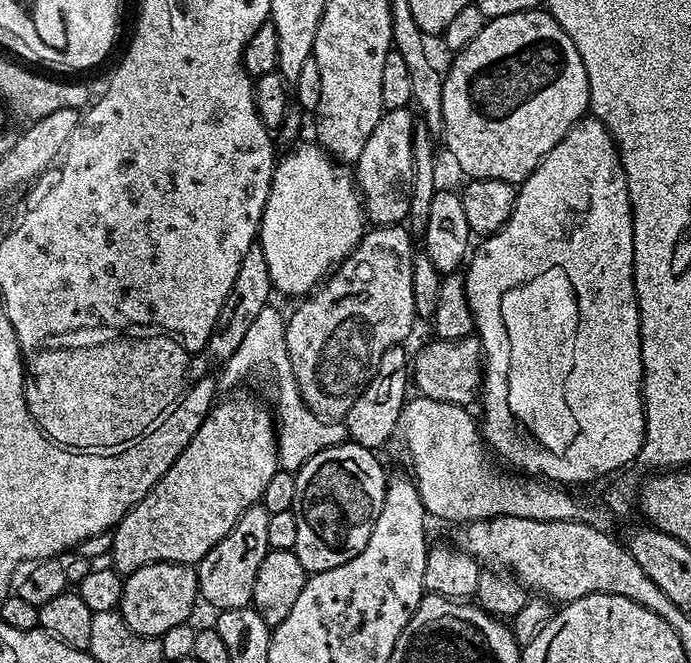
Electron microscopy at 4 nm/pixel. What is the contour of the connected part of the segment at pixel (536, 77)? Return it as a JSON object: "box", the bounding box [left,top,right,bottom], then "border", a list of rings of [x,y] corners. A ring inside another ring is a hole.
{"box":[442,10,589,186],"border":[[[533,10],[531,12],[491,17],[485,23],[482,34],[478,34],[478,38],[474,38],[474,42],[470,42],[470,46],[466,46],[461,52],[455,53],[453,60],[456,61],[449,66],[448,72],[446,68],[443,73],[442,118],[444,119],[444,130],[442,139],[444,139],[445,146],[448,147],[449,154],[456,159],[457,166],[465,172],[465,177],[474,180],[478,178],[498,178],[502,182],[510,182],[517,186],[523,184],[525,178],[542,162],[542,158],[546,158],[546,154],[550,154],[550,150],[554,150],[554,146],[558,146],[558,142],[562,142],[565,134],[571,128],[574,128],[577,122],[589,111],[586,66],[582,66],[582,58],[578,54],[574,42],[566,34],[566,30],[562,30],[559,22],[547,11]]]}

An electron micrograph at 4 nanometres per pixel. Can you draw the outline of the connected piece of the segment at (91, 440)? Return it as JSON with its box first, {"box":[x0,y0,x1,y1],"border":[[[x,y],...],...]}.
{"box":[24,340,191,450],"border":[[[148,340],[148,344],[136,344],[136,348],[132,348],[132,344],[108,344],[108,348],[96,348],[96,351],[80,352],[74,356],[43,355],[28,368],[24,397],[36,425],[55,444],[73,450],[110,450],[140,439],[161,417],[175,408],[190,380],[191,359],[189,351],[172,348],[168,340]]]}

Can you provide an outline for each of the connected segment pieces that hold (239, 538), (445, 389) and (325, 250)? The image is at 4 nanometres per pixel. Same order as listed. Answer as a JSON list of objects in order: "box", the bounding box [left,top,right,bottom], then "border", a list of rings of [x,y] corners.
[{"box":[196,503,272,610],"border":[[[259,503],[252,508],[247,508],[234,522],[230,534],[214,546],[201,558],[196,568],[196,577],[200,583],[199,599],[208,604],[213,604],[216,610],[226,608],[247,608],[252,604],[254,594],[254,578],[258,578],[258,566],[262,566],[262,558],[270,551],[268,543],[269,523],[272,517],[263,504]]]},{"box":[410,334,484,405],"border":[[[473,334],[453,340],[429,340],[429,344],[410,360],[410,380],[415,391],[426,399],[471,405],[471,400],[481,395],[484,383],[484,351],[480,337]]]},{"box":[258,144,366,298],"border":[[[300,144],[293,152],[281,155],[273,170],[269,197],[261,216],[258,246],[266,254],[266,266],[270,270],[270,282],[277,293],[303,298],[313,291],[331,273],[339,268],[356,249],[366,231],[366,213],[356,187],[353,173],[343,163],[329,156],[319,144]]]}]

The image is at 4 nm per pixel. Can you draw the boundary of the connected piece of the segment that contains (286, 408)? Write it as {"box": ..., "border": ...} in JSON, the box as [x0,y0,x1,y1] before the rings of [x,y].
{"box":[218,306,346,474],"border":[[[275,306],[264,308],[262,314],[254,318],[254,323],[242,338],[238,350],[234,350],[234,354],[230,354],[230,358],[223,361],[221,368],[224,369],[221,370],[220,376],[218,375],[218,380],[223,387],[225,384],[226,387],[232,388],[228,390],[239,389],[236,387],[251,376],[264,386],[263,395],[274,409],[276,458],[279,467],[285,472],[295,474],[302,465],[310,462],[310,458],[314,458],[314,454],[333,448],[336,444],[345,443],[346,429],[343,423],[326,420],[323,416],[314,414],[310,406],[306,406],[296,385],[294,370],[286,350],[285,323],[285,317],[280,317],[280,312]]]}

